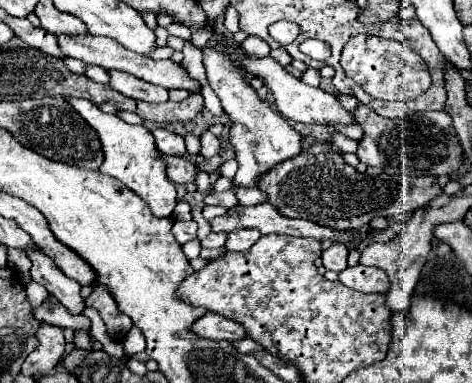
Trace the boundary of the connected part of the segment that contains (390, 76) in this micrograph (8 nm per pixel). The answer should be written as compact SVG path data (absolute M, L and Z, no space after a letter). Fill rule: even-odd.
M357 35L347 41L341 53L341 65L345 73L363 87L363 91L385 101L415 99L431 87L431 73L427 69L427 61L419 53L411 51L405 43L399 43L395 39L365 35L363 43L363 35Z

